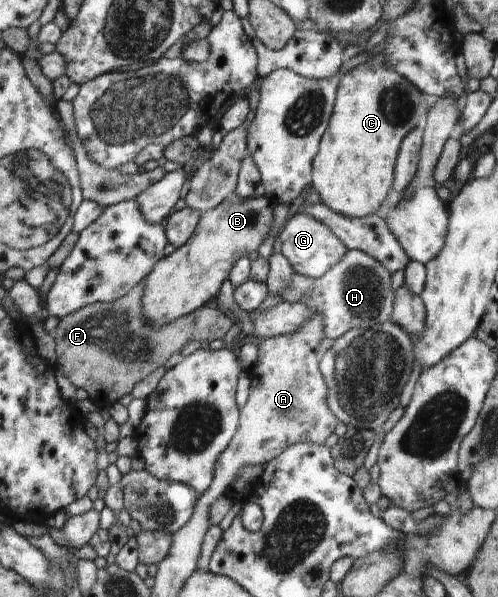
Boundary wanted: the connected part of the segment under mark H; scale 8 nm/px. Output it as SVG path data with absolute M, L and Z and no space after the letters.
M348 249L334 268L320 278L294 272L288 286L280 292L282 301L304 303L324 318L324 336L336 340L352 328L368 329L390 320L394 314L394 277L375 257L361 250Z

